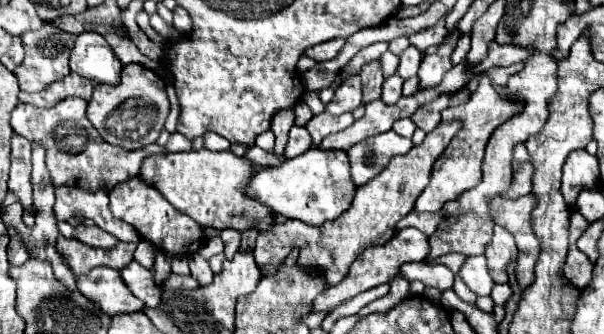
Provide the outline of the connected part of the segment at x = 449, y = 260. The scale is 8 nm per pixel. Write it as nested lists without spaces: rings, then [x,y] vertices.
[[[446,254],[446,256],[434,258],[434,260],[424,260],[424,262],[426,262],[426,264],[444,264],[444,266],[448,266],[448,268],[456,274],[456,272],[460,270],[464,258],[466,258],[466,256],[462,256],[462,254]]]

